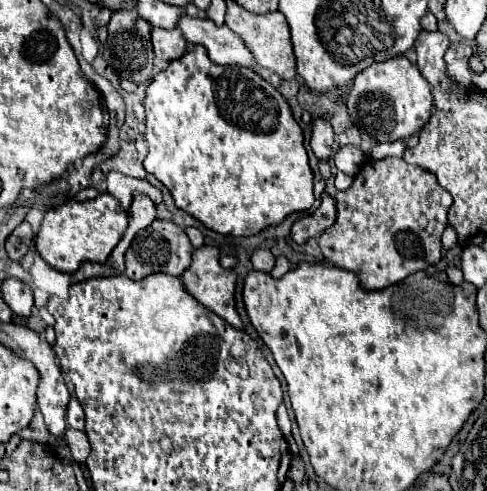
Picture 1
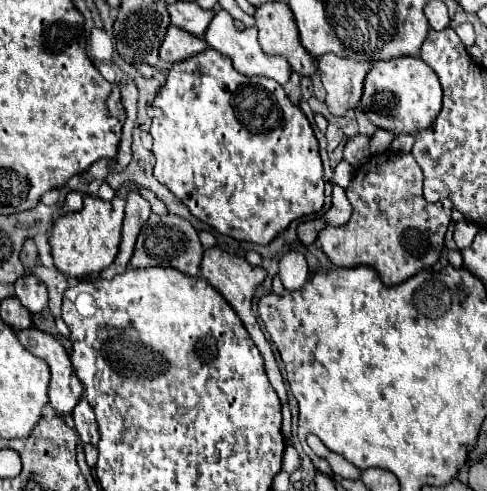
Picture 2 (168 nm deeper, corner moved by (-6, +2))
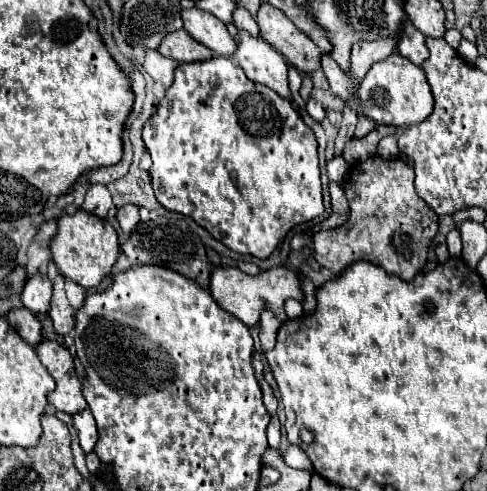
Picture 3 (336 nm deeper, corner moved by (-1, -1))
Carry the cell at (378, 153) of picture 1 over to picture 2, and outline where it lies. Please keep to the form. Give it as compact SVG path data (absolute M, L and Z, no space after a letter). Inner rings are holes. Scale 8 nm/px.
M377 129L377 131L373 133L373 137L371 137L371 155L381 155L381 153L385 153L385 151L389 149L393 137L395 137L393 133L383 131L383 129Z

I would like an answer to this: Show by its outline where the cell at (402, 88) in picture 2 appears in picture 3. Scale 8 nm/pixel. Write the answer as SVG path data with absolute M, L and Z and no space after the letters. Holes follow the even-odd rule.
M398 52L390 54L382 62L376 62L364 80L358 86L358 98L360 98L360 110L362 116L374 120L380 126L394 126L394 128L406 128L412 124L418 124L426 120L426 116L432 114L434 98L430 92L430 84L422 72L420 66L412 64Z

